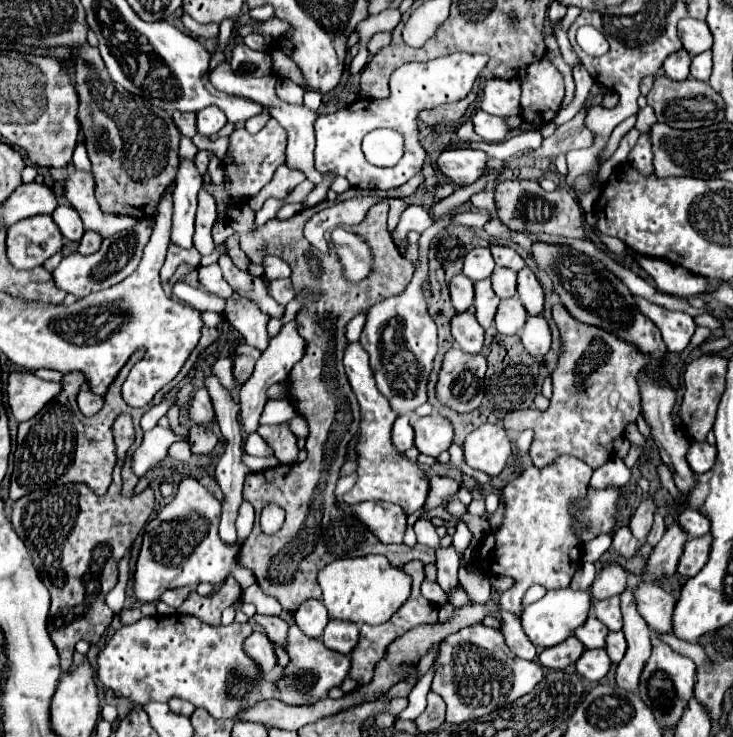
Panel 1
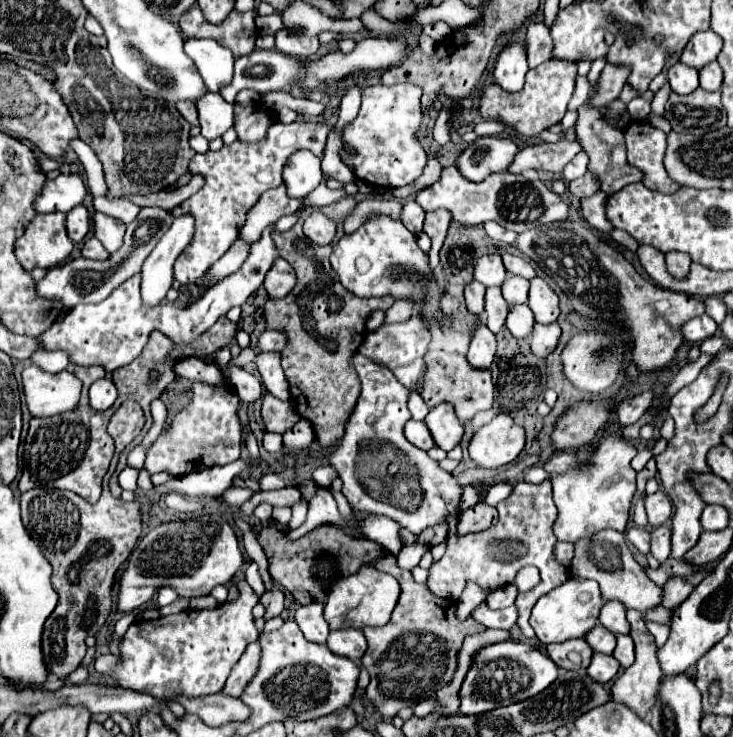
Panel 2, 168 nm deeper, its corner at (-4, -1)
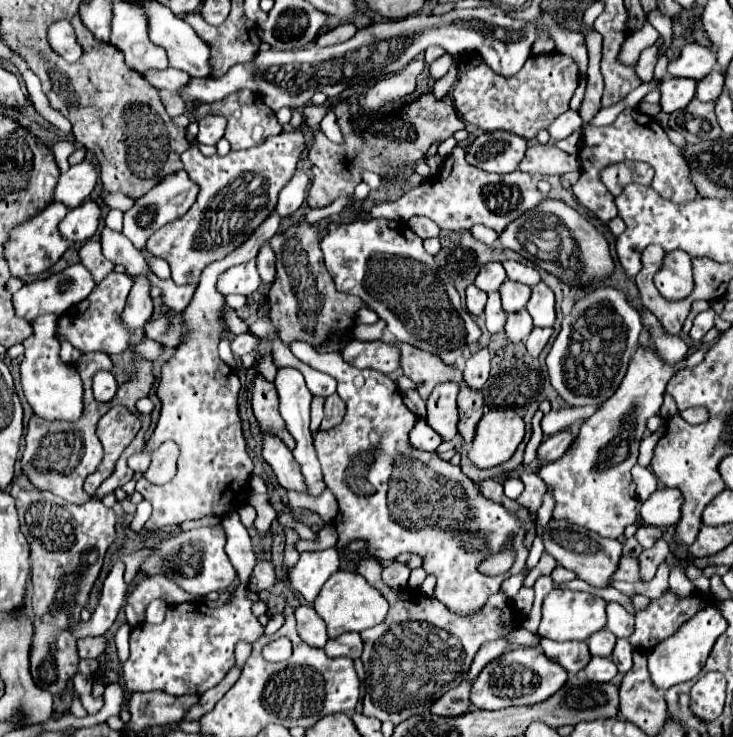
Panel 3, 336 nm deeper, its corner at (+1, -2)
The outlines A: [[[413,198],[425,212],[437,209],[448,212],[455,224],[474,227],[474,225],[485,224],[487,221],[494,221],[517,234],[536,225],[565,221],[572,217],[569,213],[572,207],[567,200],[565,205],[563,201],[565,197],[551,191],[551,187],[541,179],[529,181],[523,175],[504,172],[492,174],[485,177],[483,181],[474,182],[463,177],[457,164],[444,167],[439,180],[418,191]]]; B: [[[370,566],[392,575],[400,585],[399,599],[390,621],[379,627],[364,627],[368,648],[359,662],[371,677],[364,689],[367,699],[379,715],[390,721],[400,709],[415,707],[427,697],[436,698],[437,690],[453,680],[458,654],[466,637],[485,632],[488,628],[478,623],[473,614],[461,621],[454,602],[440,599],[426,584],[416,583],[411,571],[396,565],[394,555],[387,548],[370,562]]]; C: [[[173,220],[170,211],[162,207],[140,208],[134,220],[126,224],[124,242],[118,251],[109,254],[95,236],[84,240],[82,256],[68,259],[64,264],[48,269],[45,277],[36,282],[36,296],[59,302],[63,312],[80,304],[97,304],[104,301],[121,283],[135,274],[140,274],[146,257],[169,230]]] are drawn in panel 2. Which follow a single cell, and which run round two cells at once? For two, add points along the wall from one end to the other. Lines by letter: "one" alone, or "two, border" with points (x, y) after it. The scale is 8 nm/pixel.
A: one
B: one
C: two, border (110, 254), (103, 260), (81, 256)

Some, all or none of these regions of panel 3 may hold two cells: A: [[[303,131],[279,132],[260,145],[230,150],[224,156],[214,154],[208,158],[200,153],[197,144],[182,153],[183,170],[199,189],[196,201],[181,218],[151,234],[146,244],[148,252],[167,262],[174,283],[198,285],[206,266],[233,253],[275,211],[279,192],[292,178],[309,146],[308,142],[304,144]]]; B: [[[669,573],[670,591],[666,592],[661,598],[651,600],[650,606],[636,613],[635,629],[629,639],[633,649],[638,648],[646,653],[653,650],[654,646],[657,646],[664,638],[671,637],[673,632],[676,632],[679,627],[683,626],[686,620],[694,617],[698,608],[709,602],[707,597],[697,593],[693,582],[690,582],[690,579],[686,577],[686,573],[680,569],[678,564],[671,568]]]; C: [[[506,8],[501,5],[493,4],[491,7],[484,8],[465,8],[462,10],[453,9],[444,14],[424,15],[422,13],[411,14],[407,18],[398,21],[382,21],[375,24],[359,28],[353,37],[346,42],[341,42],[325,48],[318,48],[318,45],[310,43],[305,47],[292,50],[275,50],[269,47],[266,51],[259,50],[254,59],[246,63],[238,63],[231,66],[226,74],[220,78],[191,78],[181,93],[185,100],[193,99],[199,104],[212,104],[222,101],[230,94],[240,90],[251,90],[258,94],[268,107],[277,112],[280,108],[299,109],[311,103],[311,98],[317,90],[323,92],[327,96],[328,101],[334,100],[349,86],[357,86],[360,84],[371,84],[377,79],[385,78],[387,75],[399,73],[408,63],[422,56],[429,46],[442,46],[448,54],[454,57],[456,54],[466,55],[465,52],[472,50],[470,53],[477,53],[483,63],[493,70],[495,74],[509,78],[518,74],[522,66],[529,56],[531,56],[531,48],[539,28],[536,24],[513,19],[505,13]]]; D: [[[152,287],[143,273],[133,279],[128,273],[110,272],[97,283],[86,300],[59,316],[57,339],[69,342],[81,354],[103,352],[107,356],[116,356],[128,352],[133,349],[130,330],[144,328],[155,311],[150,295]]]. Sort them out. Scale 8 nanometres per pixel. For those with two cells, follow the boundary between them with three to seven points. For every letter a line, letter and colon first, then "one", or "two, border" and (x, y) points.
A: one
B: two, border (670, 589), (680, 597), (696, 593)
C: one
D: two, border (133, 279), (121, 313), (121, 319), (129, 330)

